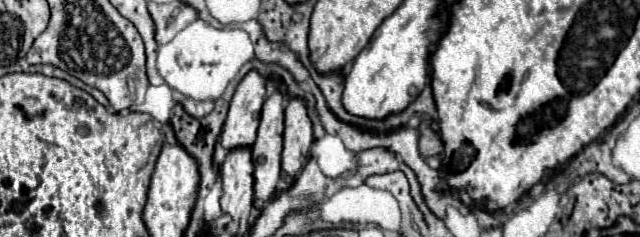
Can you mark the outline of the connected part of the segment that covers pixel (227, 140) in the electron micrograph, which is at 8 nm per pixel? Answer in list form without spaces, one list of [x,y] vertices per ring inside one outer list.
[[[254,69],[248,71],[232,97],[230,111],[222,127],[220,143],[224,149],[230,151],[234,147],[244,147],[254,143],[256,129],[260,123],[264,93],[266,93],[266,77],[262,77]]]

